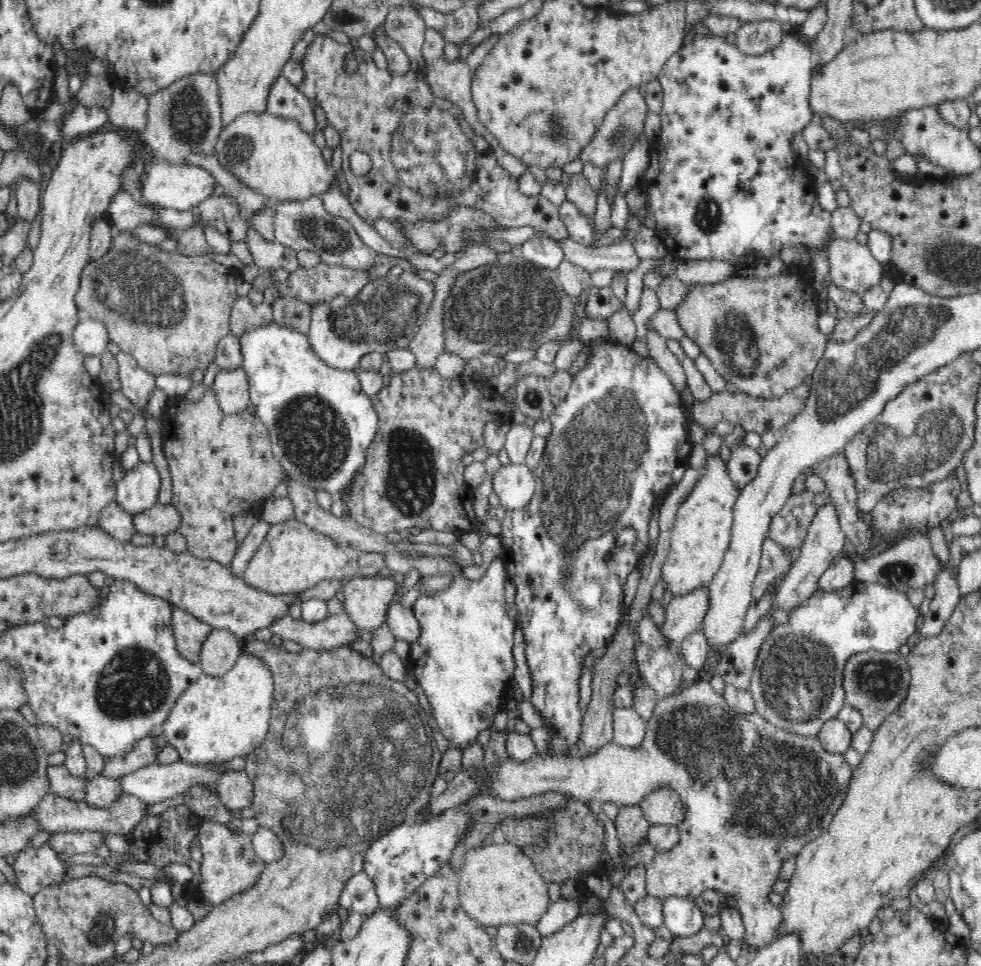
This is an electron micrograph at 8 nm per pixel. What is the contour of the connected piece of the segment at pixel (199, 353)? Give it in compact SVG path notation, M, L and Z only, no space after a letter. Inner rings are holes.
M118 230L117 233L113 232L112 246L106 253L106 256L98 261L89 260L87 268L82 270L80 288L76 292L76 296L74 296L74 301L76 301L80 312L84 316L90 316L92 319L104 323L109 334L111 347L131 354L131 357L150 374L156 376L160 374L191 376L196 368L201 368L205 372L208 364L215 360L215 350L220 339L231 333L230 310L232 310L232 304L237 298L236 282L241 277L241 272L238 269L226 268L222 264L217 264L208 255L184 257L178 255L176 251L166 253L158 248L156 244L147 245L146 242L134 240L134 237L131 237L130 232L127 230Z

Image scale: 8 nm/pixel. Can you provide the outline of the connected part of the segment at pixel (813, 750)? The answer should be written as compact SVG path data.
M696 680L684 685L678 692L673 695L661 697L654 708L654 714L650 720L647 720L644 741L635 748L627 748L619 746L614 741L602 746L602 748L590 753L588 756L580 757L578 754L572 755L540 755L536 754L529 758L526 762L518 762L507 757L506 760L496 762L492 768L480 766L476 772L470 772L476 779L476 793L492 795L499 799L508 799L511 801L518 800L524 797L538 796L548 792L563 792L567 796L573 796L583 802L594 802L596 805L605 802L614 802L619 807L625 805L639 805L642 798L648 796L650 792L654 792L660 786L667 786L676 791L682 799L685 806L685 818L679 824L679 840L678 844L667 851L657 851L654 855L651 864L646 866L646 890L647 894L660 900L666 900L669 896L682 897L693 900L699 896L704 890L716 889L722 892L725 896L734 897L734 907L740 911L742 922L744 925L745 942L750 947L755 947L756 950L765 948L772 944L776 938L780 938L779 928L783 919L781 910L770 903L768 894L772 891L772 885L778 880L778 873L784 862L784 858L788 856L796 856L799 850L810 840L814 840L818 833L826 830L830 824L834 814L838 812L838 808L844 802L844 796L848 792L850 778L852 776L852 768L846 761L843 755L826 751L819 742L817 736L801 736L790 731L786 731L773 725L758 713L742 714L732 711L728 708L723 695L716 693L714 688L706 680Z

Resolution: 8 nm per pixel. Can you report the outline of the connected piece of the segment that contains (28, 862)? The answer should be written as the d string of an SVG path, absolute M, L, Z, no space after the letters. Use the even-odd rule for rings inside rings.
M47 841L36 849L24 848L15 855L13 863L17 886L32 897L43 887L65 882L64 872L68 867L60 861Z

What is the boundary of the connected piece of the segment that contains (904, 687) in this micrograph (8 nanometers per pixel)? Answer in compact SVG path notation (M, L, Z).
M868 650L855 654L846 661L843 670L845 704L858 709L863 716L863 724L873 732L901 705L908 694L909 684L908 661L899 651L886 653Z

